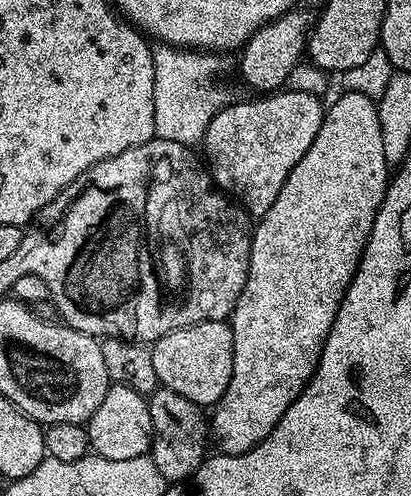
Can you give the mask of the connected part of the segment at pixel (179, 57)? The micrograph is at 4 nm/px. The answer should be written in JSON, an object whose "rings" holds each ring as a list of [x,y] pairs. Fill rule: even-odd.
{"rings":[[[158,42],[153,47],[156,138],[186,145],[204,140],[212,118],[231,103],[228,89],[217,83],[221,59],[217,53],[174,47],[172,43]]]}

